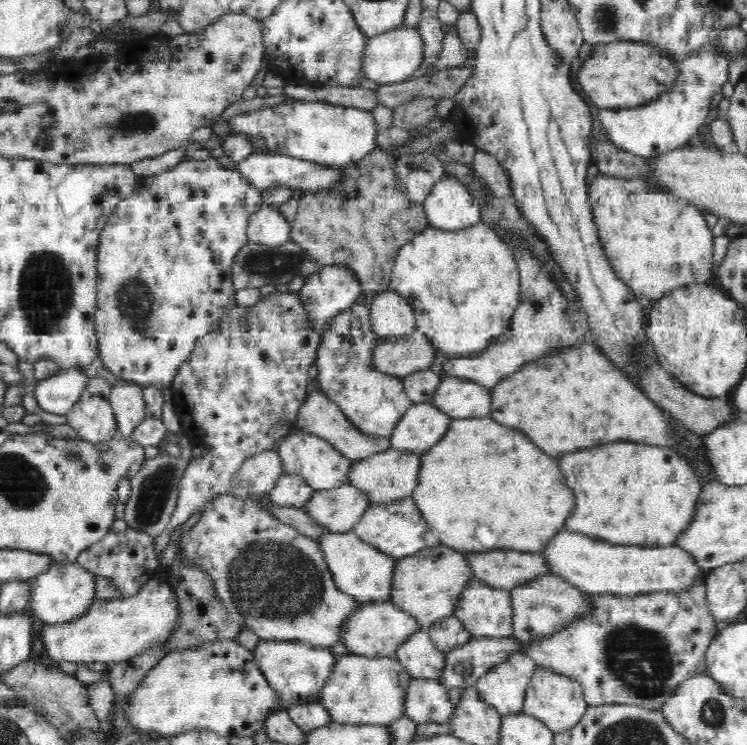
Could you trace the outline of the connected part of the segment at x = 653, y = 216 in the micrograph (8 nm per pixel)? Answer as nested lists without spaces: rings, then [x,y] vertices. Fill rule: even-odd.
[[[601,174],[590,184],[588,199],[600,242],[604,246],[604,255],[615,269],[616,276],[634,291],[636,298],[646,297],[653,301],[666,296],[675,288],[706,284],[712,278],[712,268],[715,266],[714,236],[695,205],[664,193],[663,189],[660,190],[656,184],[650,185],[646,179],[621,179]]]

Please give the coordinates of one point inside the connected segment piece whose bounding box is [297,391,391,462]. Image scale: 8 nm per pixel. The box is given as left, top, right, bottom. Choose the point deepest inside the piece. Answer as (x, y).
(319, 415)

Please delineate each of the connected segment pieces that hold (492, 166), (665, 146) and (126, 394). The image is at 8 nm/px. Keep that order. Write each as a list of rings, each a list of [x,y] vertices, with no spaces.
[[[477,149],[472,167],[475,170],[475,176],[478,176],[486,184],[494,197],[513,198],[508,173],[504,172],[495,156]]]
[[[708,45],[678,62],[678,79],[664,95],[640,107],[606,109],[598,111],[604,134],[620,150],[633,155],[653,157],[660,153],[684,147],[699,130],[710,112],[712,96],[728,82],[729,58],[716,45]]]
[[[118,379],[109,398],[118,428],[118,437],[130,440],[134,428],[144,420],[145,400],[142,385]]]

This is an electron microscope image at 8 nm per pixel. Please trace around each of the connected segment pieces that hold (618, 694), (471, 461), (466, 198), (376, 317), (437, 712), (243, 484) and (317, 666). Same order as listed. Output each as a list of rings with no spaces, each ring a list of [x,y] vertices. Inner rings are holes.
[[[696,583],[682,592],[655,592],[633,597],[591,593],[595,610],[558,632],[527,643],[528,656],[537,667],[572,677],[583,687],[589,706],[632,704],[659,711],[686,680],[707,672],[705,654],[718,633],[716,620],[707,605],[705,583]]]
[[[489,416],[451,420],[446,434],[422,454],[418,484],[411,497],[432,530],[436,531],[440,543],[462,553],[488,551],[540,553],[548,544],[548,540],[554,538],[554,532],[564,528],[566,518],[574,510],[574,494],[566,486],[564,476],[560,474],[558,462],[546,456],[522,432],[506,428],[490,420]],[[522,482],[524,482],[524,494],[528,490],[528,496],[512,498],[522,494]]]
[[[444,176],[423,201],[429,227],[458,231],[482,220],[482,208],[466,185],[454,176]]]
[[[394,290],[374,295],[369,315],[371,330],[383,340],[416,330],[413,308]]]
[[[412,679],[412,684],[408,686],[408,708],[403,715],[411,718],[416,725],[420,724],[446,724],[452,720],[456,706],[449,700],[449,690],[440,685],[437,680]]]
[[[274,448],[246,459],[230,480],[234,496],[258,496],[260,492],[269,492],[285,473],[283,461]]]
[[[261,640],[252,651],[268,685],[280,694],[280,705],[286,710],[317,702],[319,693],[331,678],[332,668],[335,667],[337,658],[330,648],[313,647],[293,641]]]

